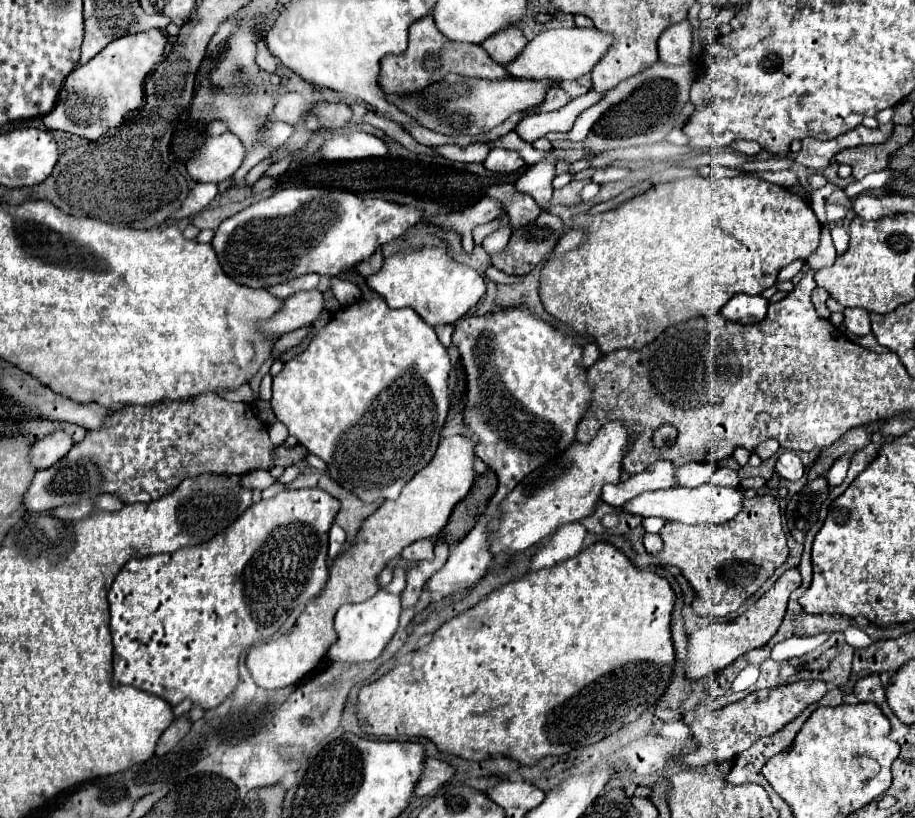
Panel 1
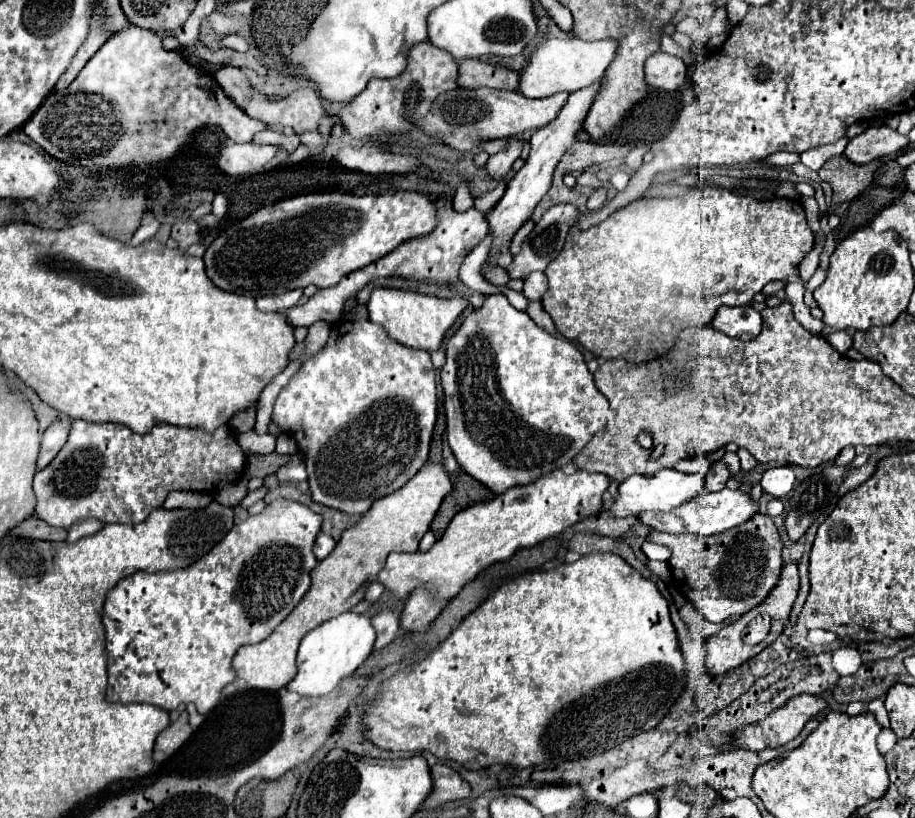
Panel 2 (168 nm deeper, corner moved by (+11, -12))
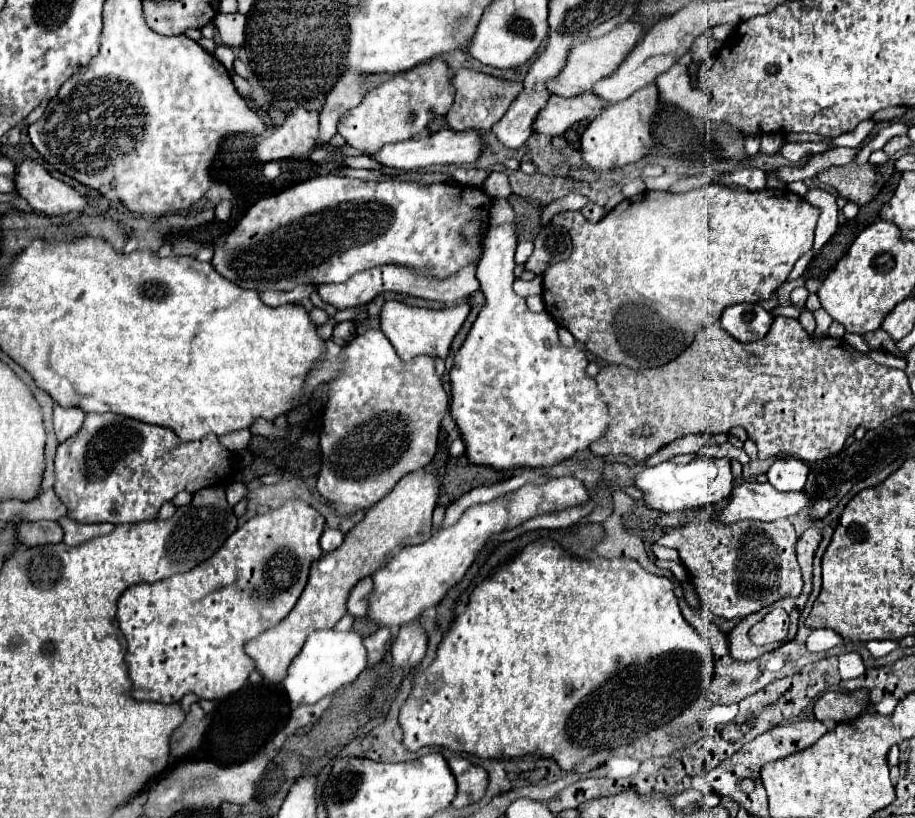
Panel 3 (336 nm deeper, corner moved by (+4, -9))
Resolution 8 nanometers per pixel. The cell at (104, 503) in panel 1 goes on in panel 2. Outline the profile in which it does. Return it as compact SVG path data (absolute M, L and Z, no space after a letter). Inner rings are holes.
M85 519L85 521L79 521L79 523L75 523L73 527L69 527L67 541L69 541L69 543L79 541L81 537L87 537L87 535L97 533L101 527L103 527L103 523L97 521L97 519Z

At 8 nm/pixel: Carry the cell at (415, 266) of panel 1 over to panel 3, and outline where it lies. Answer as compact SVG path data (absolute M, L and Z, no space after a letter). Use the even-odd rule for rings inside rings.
M388 300L388 302L384 302L382 312L380 312L380 326L382 326L382 332L386 334L386 338L394 344L394 350L398 352L398 356L402 360L410 360L420 354L446 358L450 352L450 344L452 344L454 336L458 334L460 326L464 324L468 312L470 312L470 304L466 304L466 302L450 306L450 308L432 310L432 308L416 308L416 306L404 304L404 302Z

